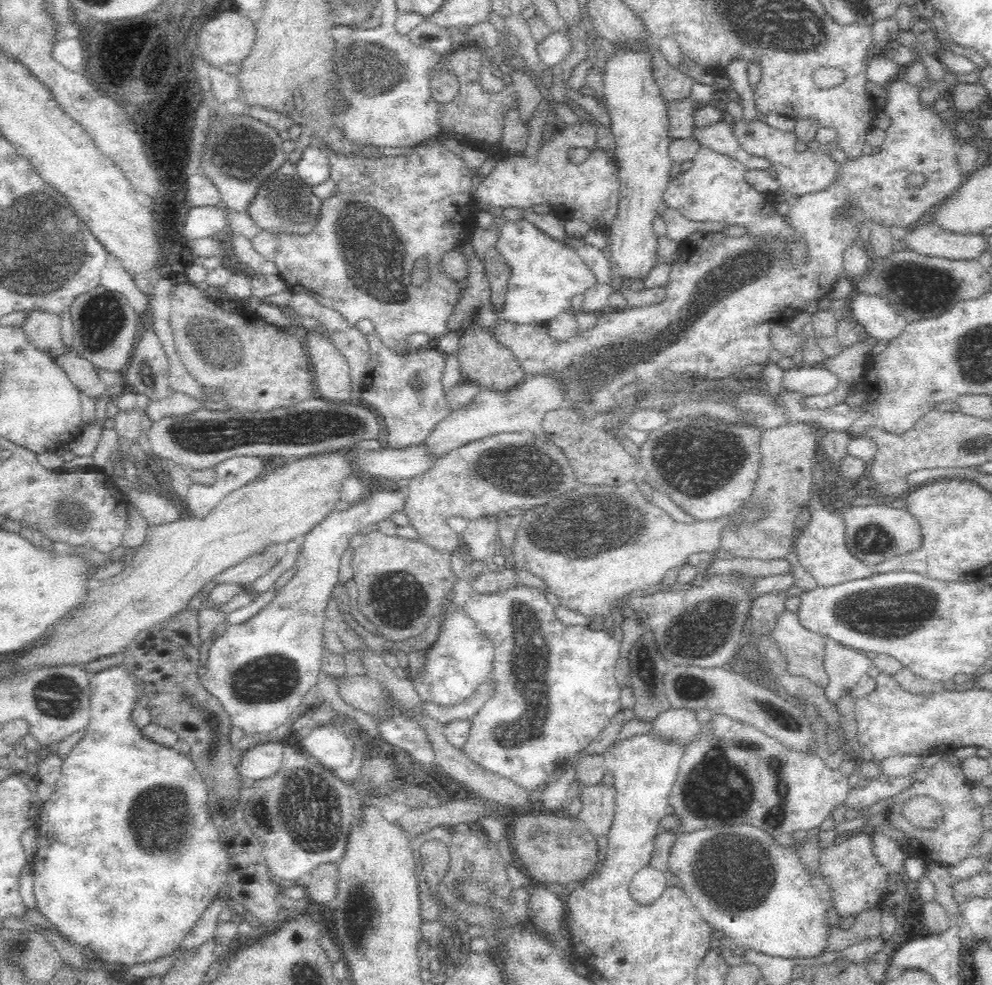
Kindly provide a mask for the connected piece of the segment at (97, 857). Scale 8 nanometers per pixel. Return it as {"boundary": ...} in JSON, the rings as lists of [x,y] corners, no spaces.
{"boundary":[[[124,666],[108,668],[98,674],[90,674],[90,722],[86,726],[86,732],[82,740],[72,746],[70,754],[66,756],[62,768],[60,768],[60,780],[56,784],[56,790],[48,802],[40,808],[40,824],[38,830],[38,852],[34,856],[34,894],[36,904],[42,916],[48,920],[50,926],[56,926],[60,936],[68,936],[70,942],[80,944],[80,948],[92,950],[104,964],[120,964],[122,968],[132,968],[136,964],[152,962],[158,958],[164,958],[168,954],[174,954],[174,950],[180,950],[184,938],[190,934],[190,930],[198,924],[206,908],[216,900],[216,896],[226,894],[228,884],[228,854],[220,842],[220,832],[214,826],[212,812],[208,806],[208,786],[204,784],[200,772],[196,770],[196,764],[192,758],[178,748],[168,748],[164,744],[158,744],[144,736],[142,728],[138,728],[130,720],[130,712],[134,710],[136,702],[136,680],[126,672]]]}

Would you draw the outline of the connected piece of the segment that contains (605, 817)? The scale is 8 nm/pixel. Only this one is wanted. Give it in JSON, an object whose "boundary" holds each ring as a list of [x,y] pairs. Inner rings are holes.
{"boundary":[[[604,784],[602,786],[578,786],[576,790],[580,790],[578,798],[582,802],[582,810],[580,810],[580,822],[586,826],[586,830],[592,836],[608,836],[612,824],[614,824],[614,814],[616,814],[616,788],[612,784]]]}

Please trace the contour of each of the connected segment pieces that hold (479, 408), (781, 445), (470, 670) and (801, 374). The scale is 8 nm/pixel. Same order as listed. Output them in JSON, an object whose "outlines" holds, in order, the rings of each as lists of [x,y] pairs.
{"outlines":[[[[534,376],[528,378],[528,382],[520,384],[510,394],[496,394],[496,392],[480,392],[470,404],[462,406],[456,412],[450,412],[444,420],[440,420],[430,436],[422,442],[426,448],[426,454],[436,462],[456,448],[464,448],[464,444],[472,444],[476,440],[494,438],[498,434],[508,432],[524,432],[524,434],[542,434],[542,420],[548,412],[566,408],[562,388],[556,380],[548,376]]],[[[796,422],[790,426],[780,426],[772,430],[764,430],[760,440],[760,454],[762,454],[762,468],[754,488],[750,504],[770,504],[772,514],[754,526],[742,526],[738,532],[724,532],[722,536],[722,550],[728,550],[734,558],[756,558],[764,562],[778,564],[792,552],[794,542],[794,522],[798,514],[810,506],[810,492],[814,484],[814,458],[816,458],[816,444],[820,442],[822,432],[816,424]]],[[[452,602],[442,622],[440,636],[428,654],[430,656],[426,658],[426,664],[424,664],[424,678],[416,680],[414,686],[422,700],[430,700],[446,708],[466,702],[480,686],[484,686],[484,680],[488,678],[492,670],[492,660],[494,660],[492,642],[464,614],[464,608],[454,612]]],[[[790,366],[784,374],[782,386],[786,390],[796,390],[802,392],[806,398],[814,396],[826,396],[830,392],[836,392],[838,378],[824,370],[824,368],[810,368],[810,366]]]]}

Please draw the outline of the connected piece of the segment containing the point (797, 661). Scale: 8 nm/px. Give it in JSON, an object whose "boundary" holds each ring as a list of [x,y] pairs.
{"boundary":[[[786,610],[784,614],[776,616],[776,626],[772,630],[772,638],[776,640],[778,650],[782,652],[782,656],[788,662],[788,674],[808,678],[810,682],[814,682],[816,686],[820,686],[824,690],[828,688],[830,676],[826,672],[826,638],[822,634],[816,634],[816,632],[808,630],[806,626],[802,626],[798,614]]]}

